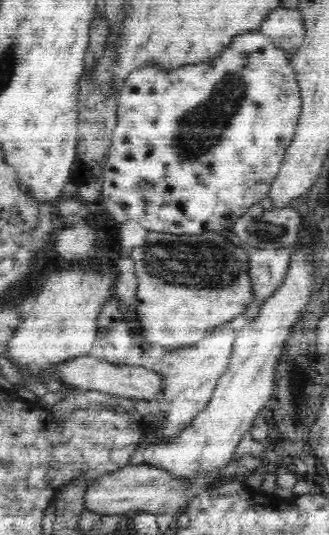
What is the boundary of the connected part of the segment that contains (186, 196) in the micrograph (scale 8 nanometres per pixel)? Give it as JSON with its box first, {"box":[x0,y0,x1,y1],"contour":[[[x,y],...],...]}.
{"box":[99,29,302,235],"contour":[[[259,29],[237,34],[222,53],[216,54],[212,60],[206,60],[202,64],[181,66],[177,69],[164,69],[154,64],[137,68],[121,84],[116,101],[117,119],[101,178],[103,188],[99,198],[100,205],[118,222],[135,220],[148,231],[173,235],[221,233],[220,230],[226,230],[224,233],[229,235],[232,224],[250,206],[265,203],[272,182],[280,170],[286,149],[292,142],[302,108],[296,73],[289,64],[289,55],[283,49],[277,48],[277,41]]]}

